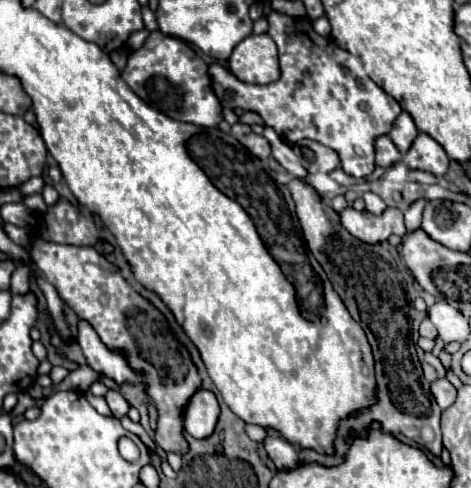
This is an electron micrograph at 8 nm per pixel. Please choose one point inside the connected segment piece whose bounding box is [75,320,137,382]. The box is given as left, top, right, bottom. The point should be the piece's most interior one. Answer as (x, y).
(110, 363)

